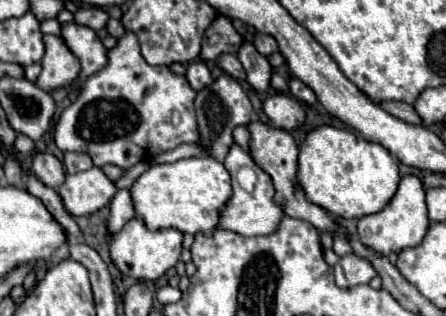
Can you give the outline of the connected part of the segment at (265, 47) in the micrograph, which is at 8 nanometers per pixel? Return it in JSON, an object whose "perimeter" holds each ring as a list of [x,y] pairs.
{"perimeter":[[[256,33],[256,37],[254,37],[254,45],[256,45],[258,53],[262,53],[264,57],[268,57],[268,55],[272,55],[272,53],[278,51],[276,41],[274,41],[270,35],[262,35],[262,33]]]}

